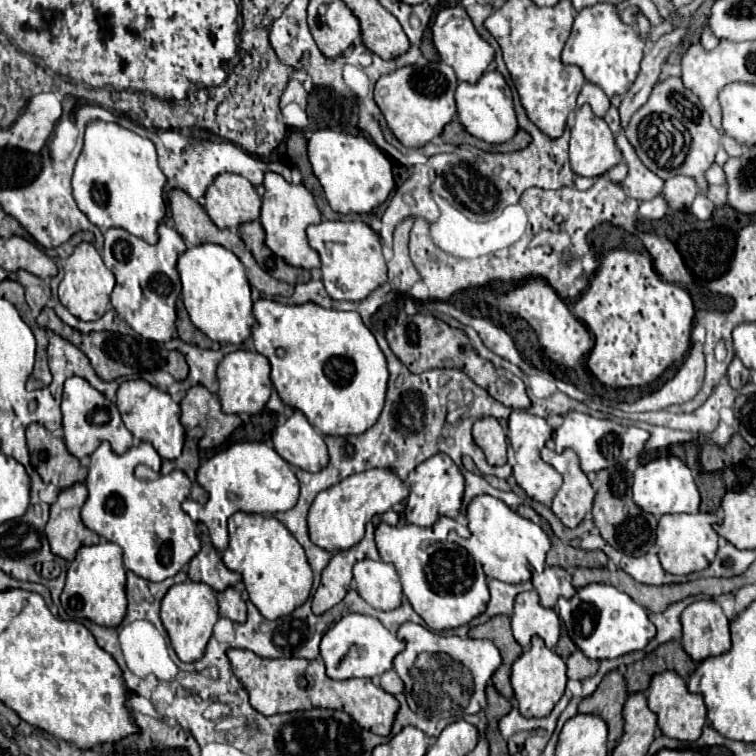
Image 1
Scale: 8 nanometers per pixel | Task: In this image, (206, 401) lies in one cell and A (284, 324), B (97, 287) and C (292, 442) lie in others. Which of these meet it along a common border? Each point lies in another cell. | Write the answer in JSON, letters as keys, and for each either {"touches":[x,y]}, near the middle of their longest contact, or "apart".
{"A":"apart","B":"apart","C":"apart"}

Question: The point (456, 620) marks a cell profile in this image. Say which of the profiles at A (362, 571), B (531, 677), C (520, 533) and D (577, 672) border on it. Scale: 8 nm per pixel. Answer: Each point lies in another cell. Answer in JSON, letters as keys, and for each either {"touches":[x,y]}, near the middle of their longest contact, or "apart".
{"A":{"touches":[397,574]},"B":"apart","C":{"touches":[473,558]},"D":"apart"}

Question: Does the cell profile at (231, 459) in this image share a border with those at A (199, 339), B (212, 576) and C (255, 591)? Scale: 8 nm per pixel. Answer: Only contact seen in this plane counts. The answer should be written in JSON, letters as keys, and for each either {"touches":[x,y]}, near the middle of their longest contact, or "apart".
{"A":"apart","B":{"touches":[212,542]},"C":{"touches":[234,514]}}

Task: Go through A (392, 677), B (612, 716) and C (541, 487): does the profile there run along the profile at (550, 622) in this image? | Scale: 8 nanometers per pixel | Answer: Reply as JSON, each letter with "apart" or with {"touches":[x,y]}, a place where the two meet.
{"A":"apart","B":"apart","C":"apart"}

